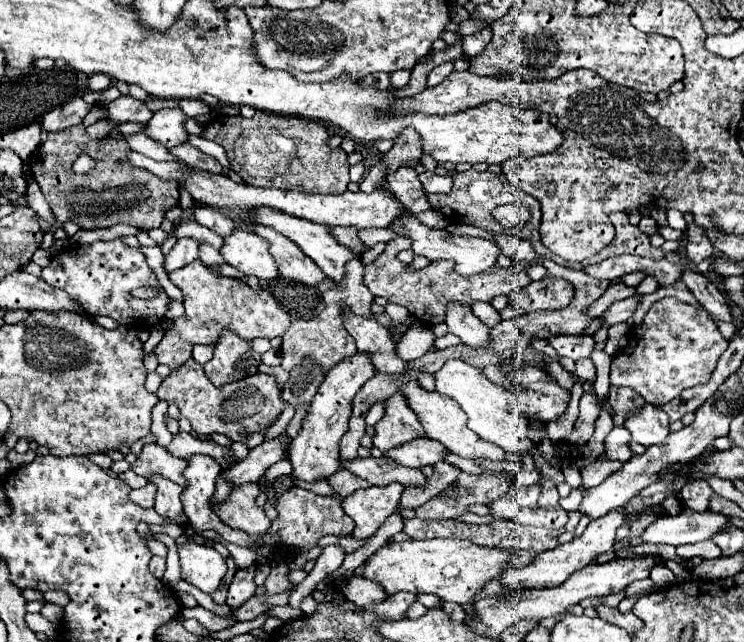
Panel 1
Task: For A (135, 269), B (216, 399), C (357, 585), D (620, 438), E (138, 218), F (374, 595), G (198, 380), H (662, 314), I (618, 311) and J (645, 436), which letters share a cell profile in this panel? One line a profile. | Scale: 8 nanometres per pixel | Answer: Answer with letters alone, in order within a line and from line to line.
A
B G
C F
D
E
H
I
J

